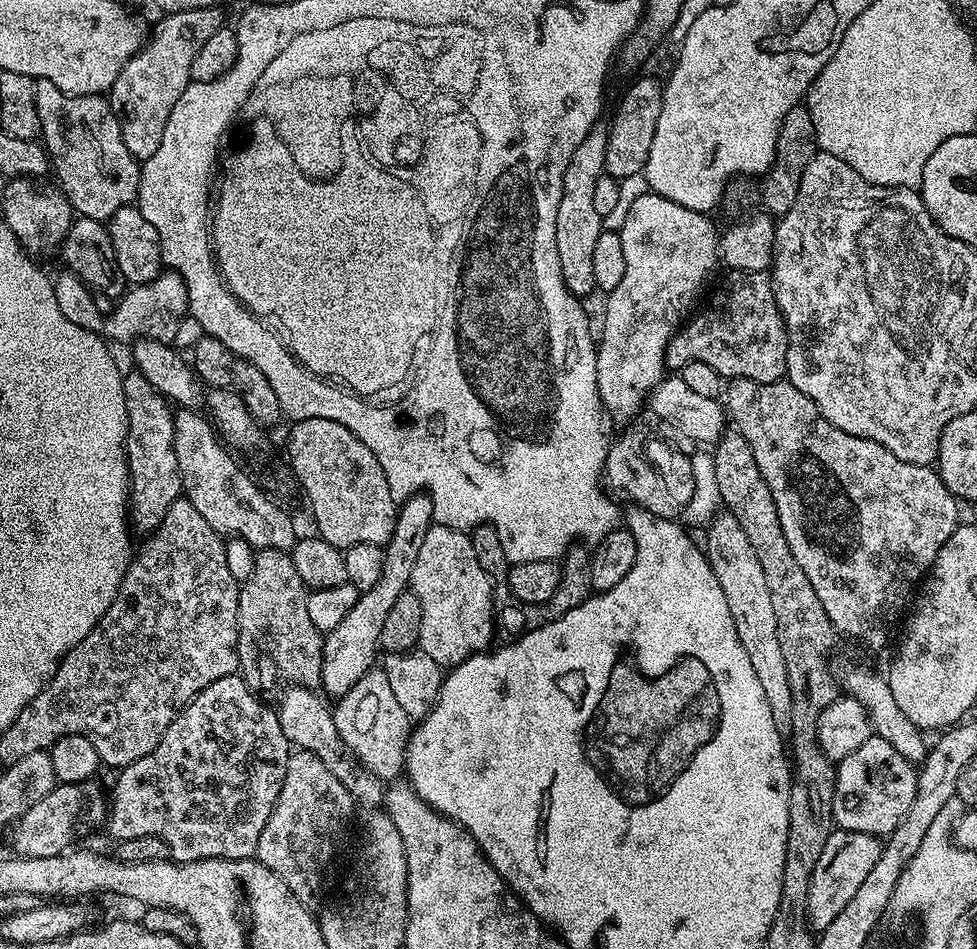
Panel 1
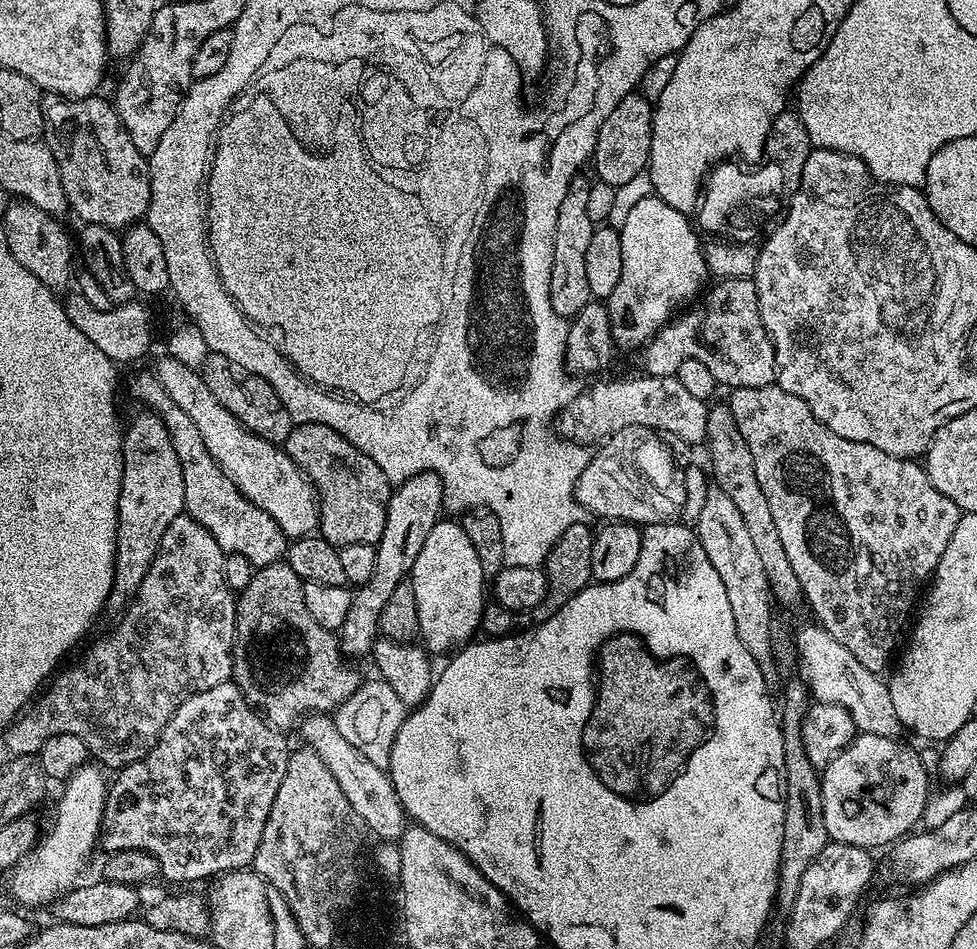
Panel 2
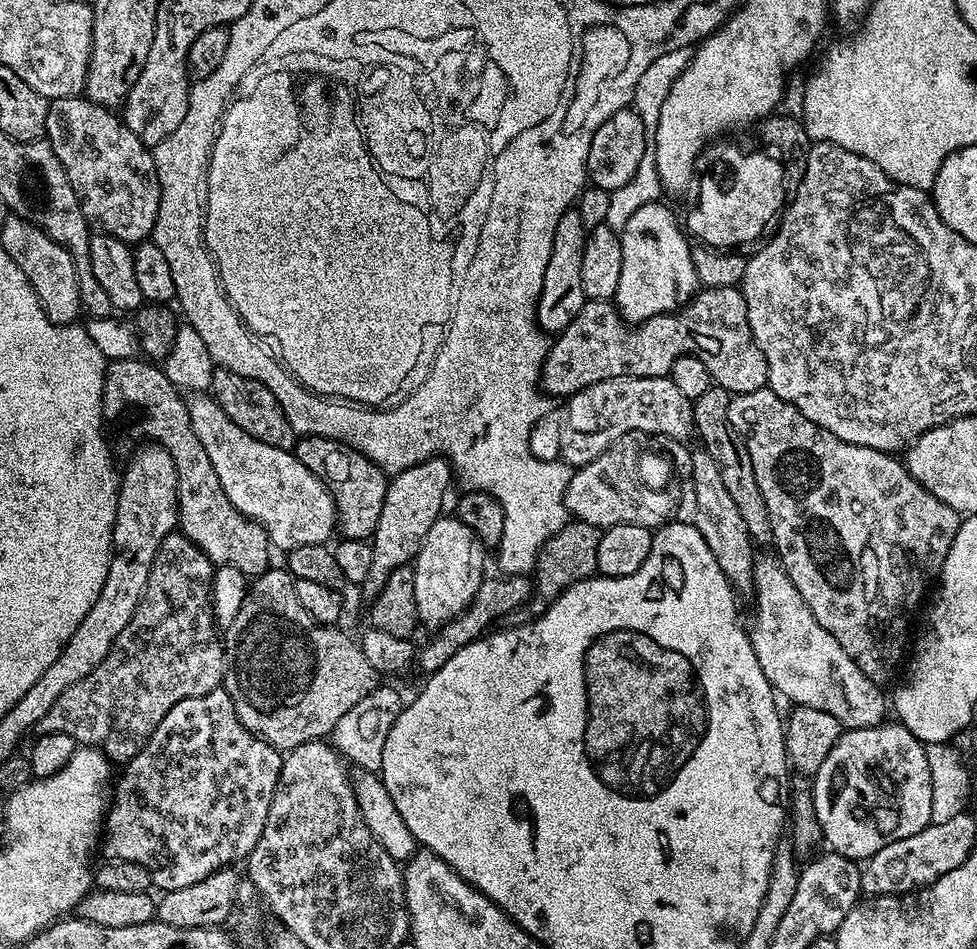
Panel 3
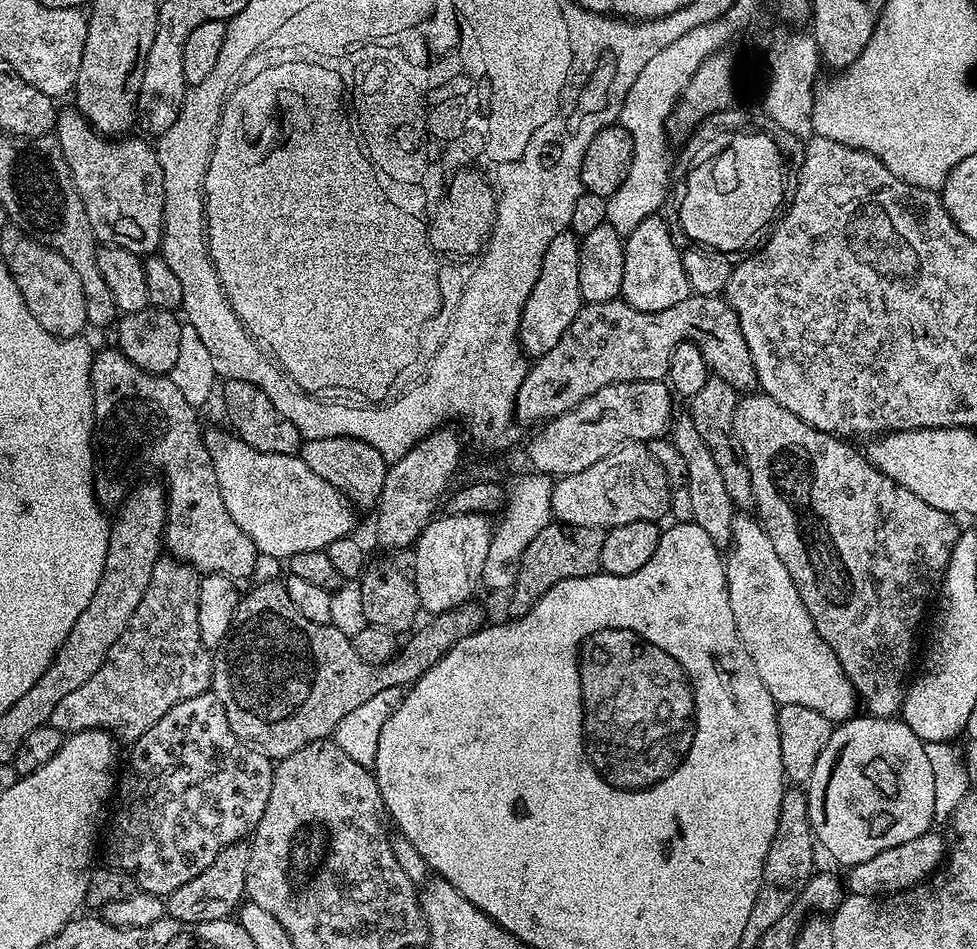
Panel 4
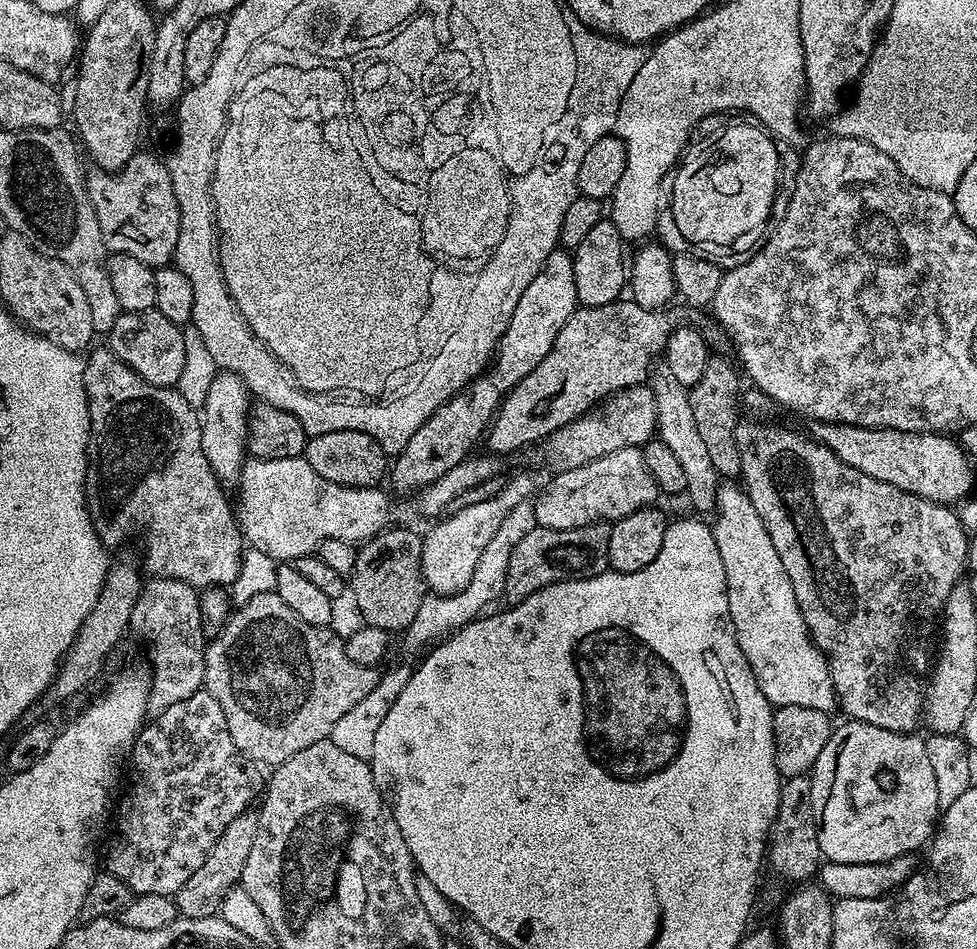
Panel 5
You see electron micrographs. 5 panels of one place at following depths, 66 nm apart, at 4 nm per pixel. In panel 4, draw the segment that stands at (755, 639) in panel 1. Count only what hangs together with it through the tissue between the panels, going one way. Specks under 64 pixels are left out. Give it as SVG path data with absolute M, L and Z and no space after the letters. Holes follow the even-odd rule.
M677 415L670 425L670 438L674 446L678 446L678 451L682 454L686 462L686 474L684 480L688 484L688 508L692 511L691 523L702 526L706 534L718 546L728 546L732 543L732 524L735 522L738 509L732 503L730 494L726 494L726 486L722 482L722 473L718 471L718 466L714 462L714 457L710 455L710 446L702 442L702 434L694 426L691 415Z

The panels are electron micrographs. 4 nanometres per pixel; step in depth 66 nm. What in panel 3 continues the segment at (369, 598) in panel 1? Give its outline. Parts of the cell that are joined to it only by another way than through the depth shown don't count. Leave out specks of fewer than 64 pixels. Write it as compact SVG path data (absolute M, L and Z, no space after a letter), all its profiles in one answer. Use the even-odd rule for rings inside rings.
M431 456L428 460L418 462L406 470L395 473L388 481L386 498L382 502L382 514L378 517L378 526L370 538L373 561L362 585L362 591L368 598L375 598L382 590L386 578L394 570L411 565L420 553L430 526L441 519L444 508L444 491L454 484L452 465L443 456Z

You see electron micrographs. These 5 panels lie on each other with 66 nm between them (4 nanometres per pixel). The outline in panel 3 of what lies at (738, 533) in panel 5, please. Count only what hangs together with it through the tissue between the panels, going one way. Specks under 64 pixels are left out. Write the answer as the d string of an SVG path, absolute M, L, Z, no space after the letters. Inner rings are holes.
M775 555L755 557L752 565L752 586L756 596L756 617L750 627L752 649L773 689L796 706L810 706L834 714L845 729L869 728L885 723L890 704L876 684L838 646L838 638L830 630L818 626L818 618L810 614L810 606L798 594L798 586L790 582Z

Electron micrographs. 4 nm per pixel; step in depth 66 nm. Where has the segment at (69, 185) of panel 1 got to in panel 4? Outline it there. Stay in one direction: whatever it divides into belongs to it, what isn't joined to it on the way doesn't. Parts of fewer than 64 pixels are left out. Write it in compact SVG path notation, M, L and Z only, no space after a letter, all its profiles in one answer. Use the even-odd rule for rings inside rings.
M75 106L61 107L57 111L54 135L58 146L62 146L62 158L66 166L70 166L74 186L82 198L86 218L90 218L97 241L101 245L122 246L122 250L130 250L141 258L155 253L164 234L164 179L155 147L144 140L101 136Z

